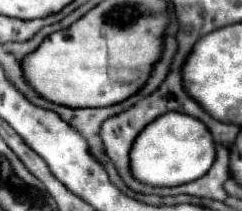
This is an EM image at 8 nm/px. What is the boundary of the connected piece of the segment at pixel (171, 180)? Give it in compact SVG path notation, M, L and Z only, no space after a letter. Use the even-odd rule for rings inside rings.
M166 112L150 122L134 140L130 166L134 176L150 186L180 186L202 178L216 160L216 142L198 118L182 112Z

